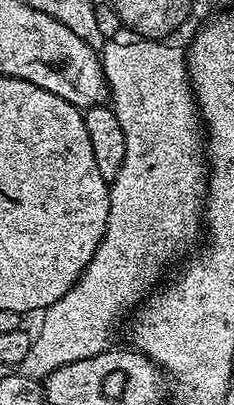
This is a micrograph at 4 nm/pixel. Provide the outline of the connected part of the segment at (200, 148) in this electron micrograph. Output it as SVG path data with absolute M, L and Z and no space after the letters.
M168 40L120 41L105 41L98 57L108 81L112 111L118 116L118 124L122 124L122 132L126 135L126 160L122 160L118 176L108 187L110 212L98 252L94 252L74 288L43 311L40 331L35 331L30 352L18 367L19 373L31 378L43 380L64 364L74 364L74 360L86 360L109 349L113 345L116 325L124 318L124 310L135 311L161 281L159 278L164 274L164 266L171 262L179 263L202 238L208 192L206 131L192 96L192 84L188 81L185 51L171 46Z

